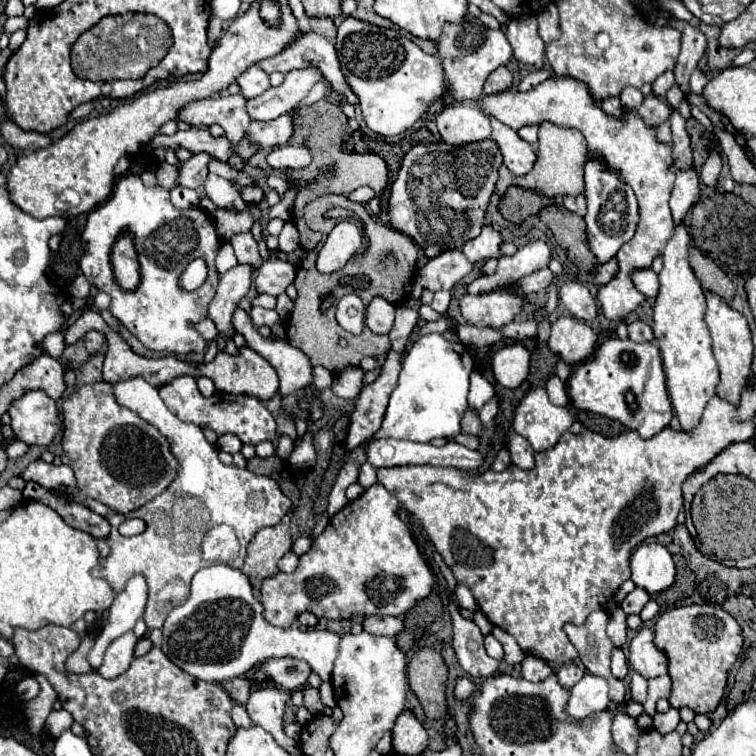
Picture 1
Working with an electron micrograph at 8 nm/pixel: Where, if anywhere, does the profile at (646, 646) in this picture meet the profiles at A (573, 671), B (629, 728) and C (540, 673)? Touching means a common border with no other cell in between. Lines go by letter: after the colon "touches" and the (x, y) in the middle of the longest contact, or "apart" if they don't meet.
A: apart
B: apart
C: apart

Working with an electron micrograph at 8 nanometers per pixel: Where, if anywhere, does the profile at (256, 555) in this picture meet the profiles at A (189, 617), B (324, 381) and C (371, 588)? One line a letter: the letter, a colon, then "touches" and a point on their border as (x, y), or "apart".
A: touches (248, 579)
B: apart
C: touches (266, 577)

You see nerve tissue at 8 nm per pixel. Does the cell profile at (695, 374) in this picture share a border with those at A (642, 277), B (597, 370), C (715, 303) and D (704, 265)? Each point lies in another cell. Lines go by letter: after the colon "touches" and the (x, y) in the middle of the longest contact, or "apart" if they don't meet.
A: touches (659, 286)
B: touches (665, 377)
C: touches (711, 342)
D: touches (693, 270)

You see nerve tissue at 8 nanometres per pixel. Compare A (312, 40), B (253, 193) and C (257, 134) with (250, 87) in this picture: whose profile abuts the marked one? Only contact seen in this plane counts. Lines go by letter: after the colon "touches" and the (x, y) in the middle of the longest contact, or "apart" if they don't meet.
A: touches (262, 69)
B: apart
C: apart

